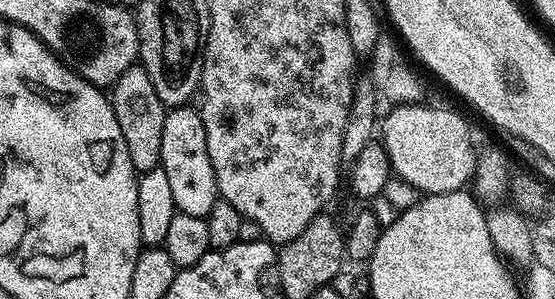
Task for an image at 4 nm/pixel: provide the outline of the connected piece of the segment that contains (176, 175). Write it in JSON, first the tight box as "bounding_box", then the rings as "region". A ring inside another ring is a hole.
{"bounding_box":[159,104,218,218],"region":[[[185,104],[171,107],[167,111],[166,124],[162,124],[162,156],[159,169],[164,170],[170,180],[177,211],[181,214],[207,218],[210,208],[214,208],[218,191],[214,168],[206,152],[206,128],[202,124],[199,109]]]}

